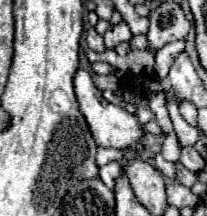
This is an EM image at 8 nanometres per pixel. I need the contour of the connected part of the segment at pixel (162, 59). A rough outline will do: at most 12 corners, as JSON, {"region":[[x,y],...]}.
{"region":[[174,41],[156,51],[154,73],[166,77],[186,41]]}

